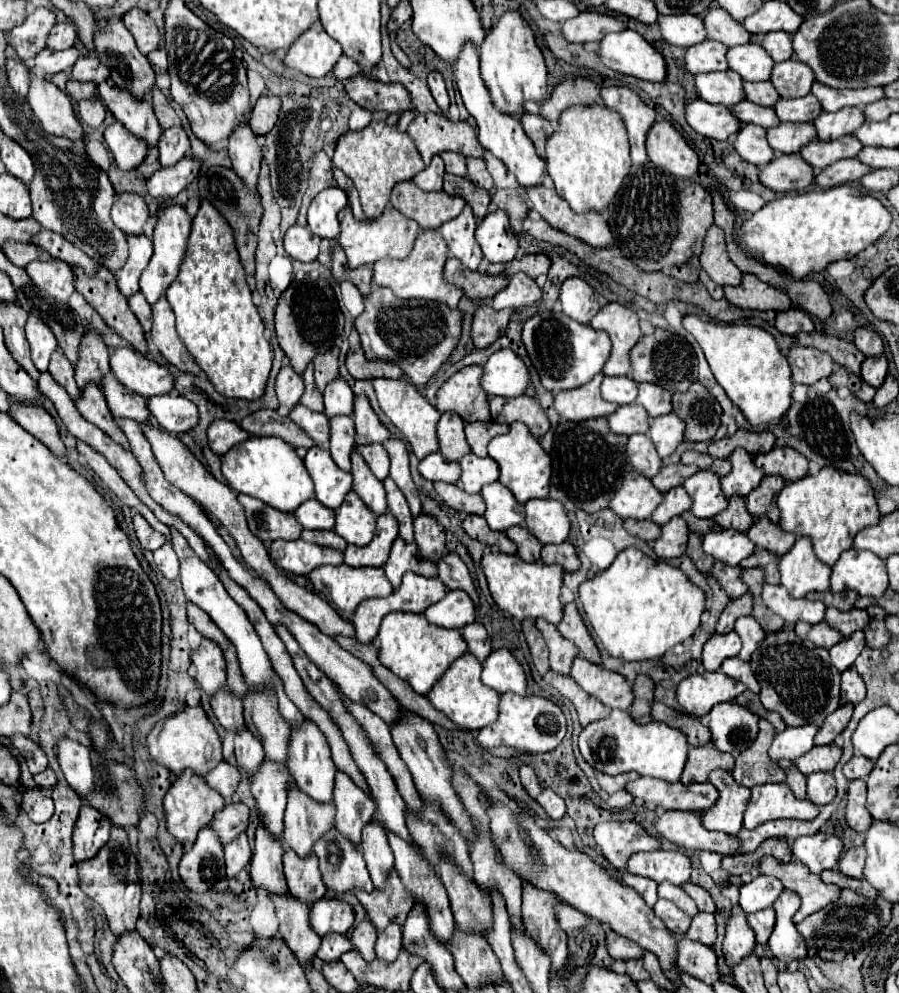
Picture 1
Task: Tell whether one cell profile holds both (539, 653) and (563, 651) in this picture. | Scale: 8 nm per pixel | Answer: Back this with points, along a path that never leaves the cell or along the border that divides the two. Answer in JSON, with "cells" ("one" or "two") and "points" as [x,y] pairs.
{"cells":"two","points":[[535,620],[536,628],[540,631],[540,634],[543,636],[546,646],[549,650],[548,658],[550,663],[550,670]]}

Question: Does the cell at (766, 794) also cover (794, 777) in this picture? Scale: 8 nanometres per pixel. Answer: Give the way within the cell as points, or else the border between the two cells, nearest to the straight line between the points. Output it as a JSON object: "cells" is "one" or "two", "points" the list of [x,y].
{"cells":"two","points":[[785,782],[797,799],[803,800],[806,798]]}

